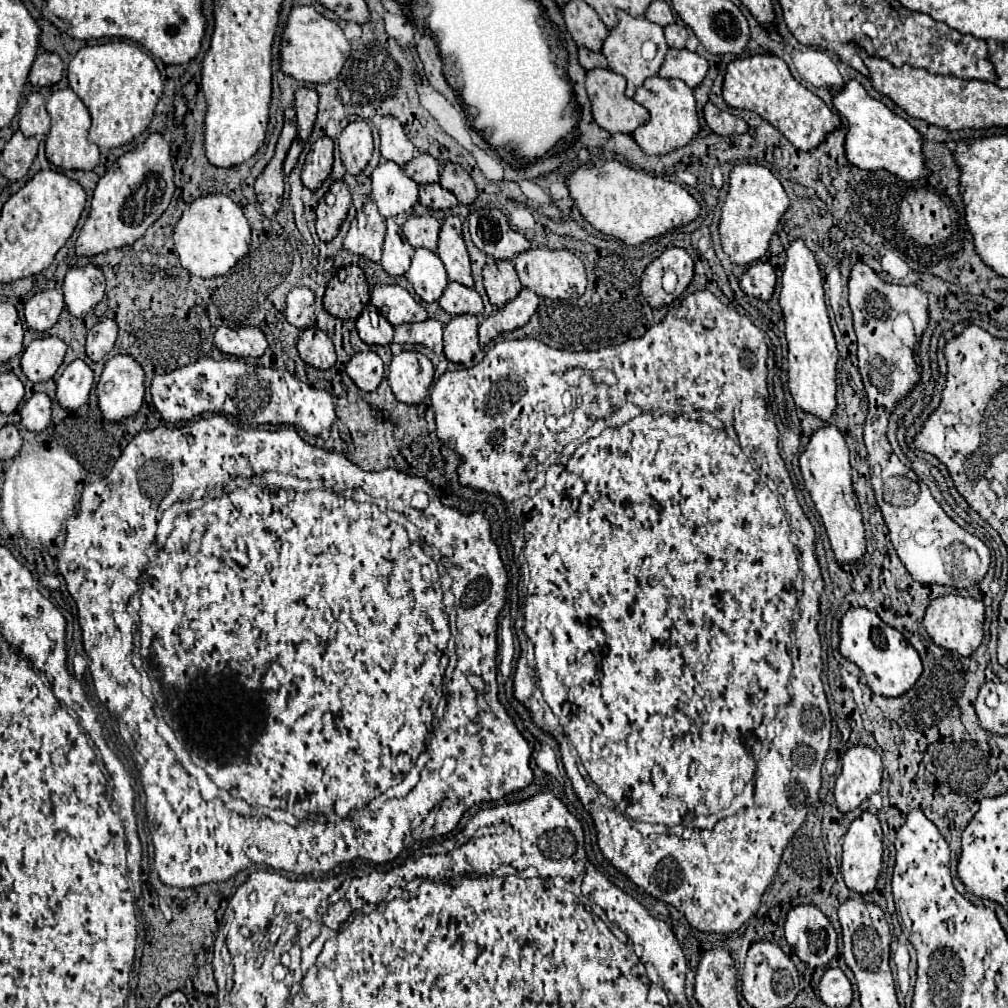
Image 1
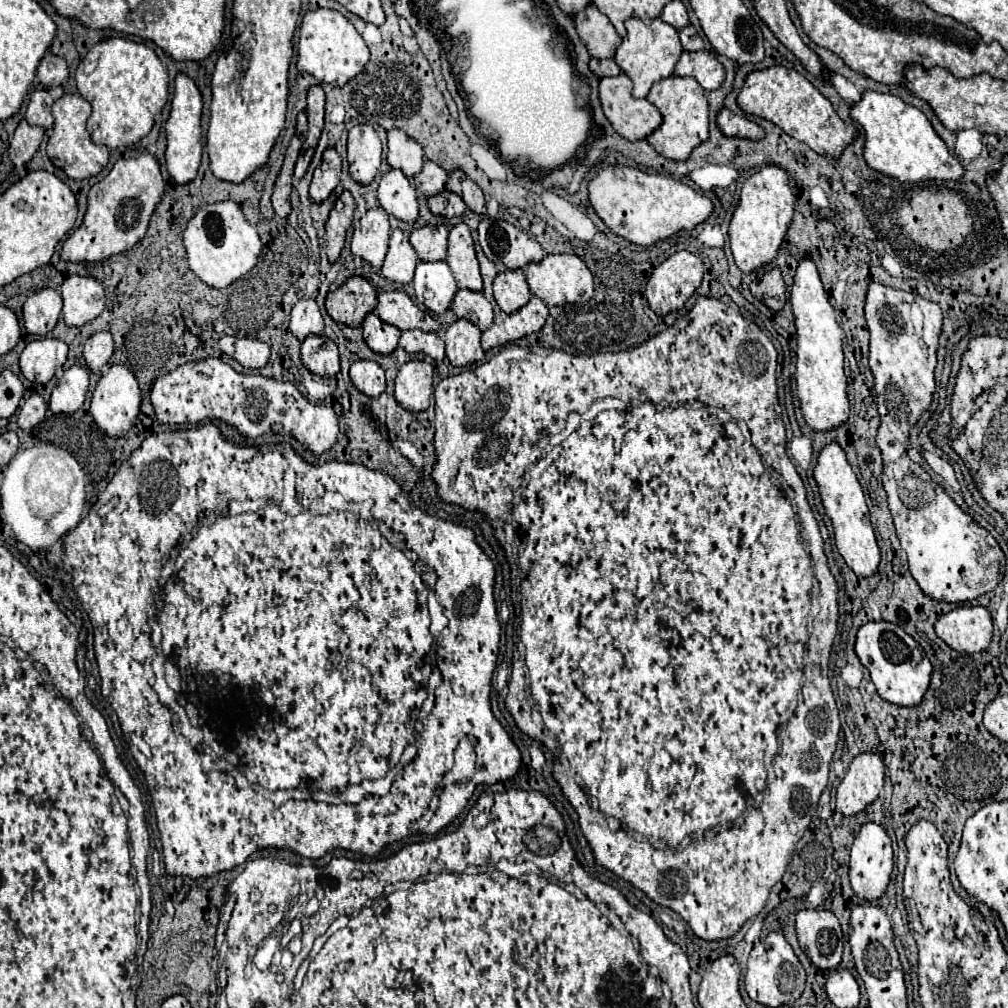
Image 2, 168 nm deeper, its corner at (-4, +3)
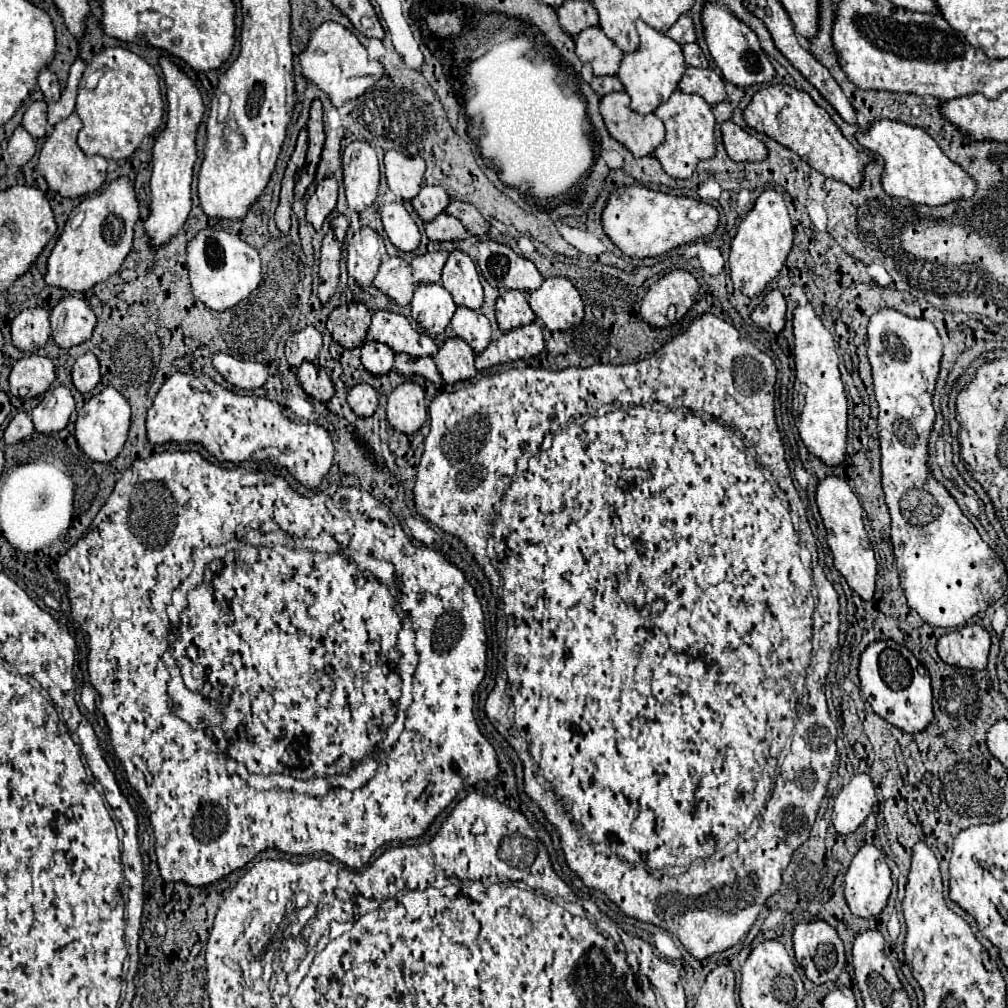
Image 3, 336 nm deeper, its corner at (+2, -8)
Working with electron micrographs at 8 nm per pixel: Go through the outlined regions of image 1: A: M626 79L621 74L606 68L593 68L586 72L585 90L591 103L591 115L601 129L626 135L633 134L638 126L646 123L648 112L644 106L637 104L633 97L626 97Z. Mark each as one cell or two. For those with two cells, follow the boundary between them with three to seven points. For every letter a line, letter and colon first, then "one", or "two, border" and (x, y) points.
A: one

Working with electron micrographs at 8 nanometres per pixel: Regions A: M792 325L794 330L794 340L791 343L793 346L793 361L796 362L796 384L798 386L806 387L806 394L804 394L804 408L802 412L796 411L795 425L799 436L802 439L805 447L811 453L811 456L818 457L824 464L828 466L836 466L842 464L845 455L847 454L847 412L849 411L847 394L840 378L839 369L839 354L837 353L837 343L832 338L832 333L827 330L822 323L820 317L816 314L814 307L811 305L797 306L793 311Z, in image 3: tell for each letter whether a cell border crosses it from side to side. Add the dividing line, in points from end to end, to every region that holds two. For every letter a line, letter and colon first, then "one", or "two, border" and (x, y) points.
A: one

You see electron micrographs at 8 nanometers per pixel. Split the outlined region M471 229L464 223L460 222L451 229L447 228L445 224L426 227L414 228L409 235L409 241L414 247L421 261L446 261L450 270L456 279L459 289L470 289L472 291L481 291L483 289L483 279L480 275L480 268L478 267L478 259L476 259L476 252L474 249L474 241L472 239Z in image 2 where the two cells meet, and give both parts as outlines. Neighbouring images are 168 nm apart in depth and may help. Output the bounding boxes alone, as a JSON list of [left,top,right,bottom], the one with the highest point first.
[[446,222,483,291],[409,224,449,261]]

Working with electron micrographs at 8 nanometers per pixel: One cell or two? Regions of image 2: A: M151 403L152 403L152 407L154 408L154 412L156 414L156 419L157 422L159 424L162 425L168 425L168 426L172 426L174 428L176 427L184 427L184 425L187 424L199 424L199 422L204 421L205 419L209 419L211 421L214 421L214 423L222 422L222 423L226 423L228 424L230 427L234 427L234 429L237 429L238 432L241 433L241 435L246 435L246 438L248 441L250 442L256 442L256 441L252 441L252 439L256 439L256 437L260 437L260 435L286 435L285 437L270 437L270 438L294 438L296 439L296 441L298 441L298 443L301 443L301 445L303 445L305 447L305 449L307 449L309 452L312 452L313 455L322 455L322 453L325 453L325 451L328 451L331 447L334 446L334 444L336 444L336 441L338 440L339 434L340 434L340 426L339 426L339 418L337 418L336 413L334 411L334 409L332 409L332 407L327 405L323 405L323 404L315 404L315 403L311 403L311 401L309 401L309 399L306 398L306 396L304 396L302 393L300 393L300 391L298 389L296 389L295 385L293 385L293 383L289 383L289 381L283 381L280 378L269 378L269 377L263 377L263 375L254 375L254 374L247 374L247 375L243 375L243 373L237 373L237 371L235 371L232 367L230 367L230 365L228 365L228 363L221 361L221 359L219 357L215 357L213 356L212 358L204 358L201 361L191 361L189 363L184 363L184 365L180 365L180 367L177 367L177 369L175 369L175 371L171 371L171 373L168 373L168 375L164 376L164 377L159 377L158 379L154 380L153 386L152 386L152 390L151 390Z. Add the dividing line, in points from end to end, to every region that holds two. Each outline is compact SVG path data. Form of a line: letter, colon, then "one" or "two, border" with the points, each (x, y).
A: one

